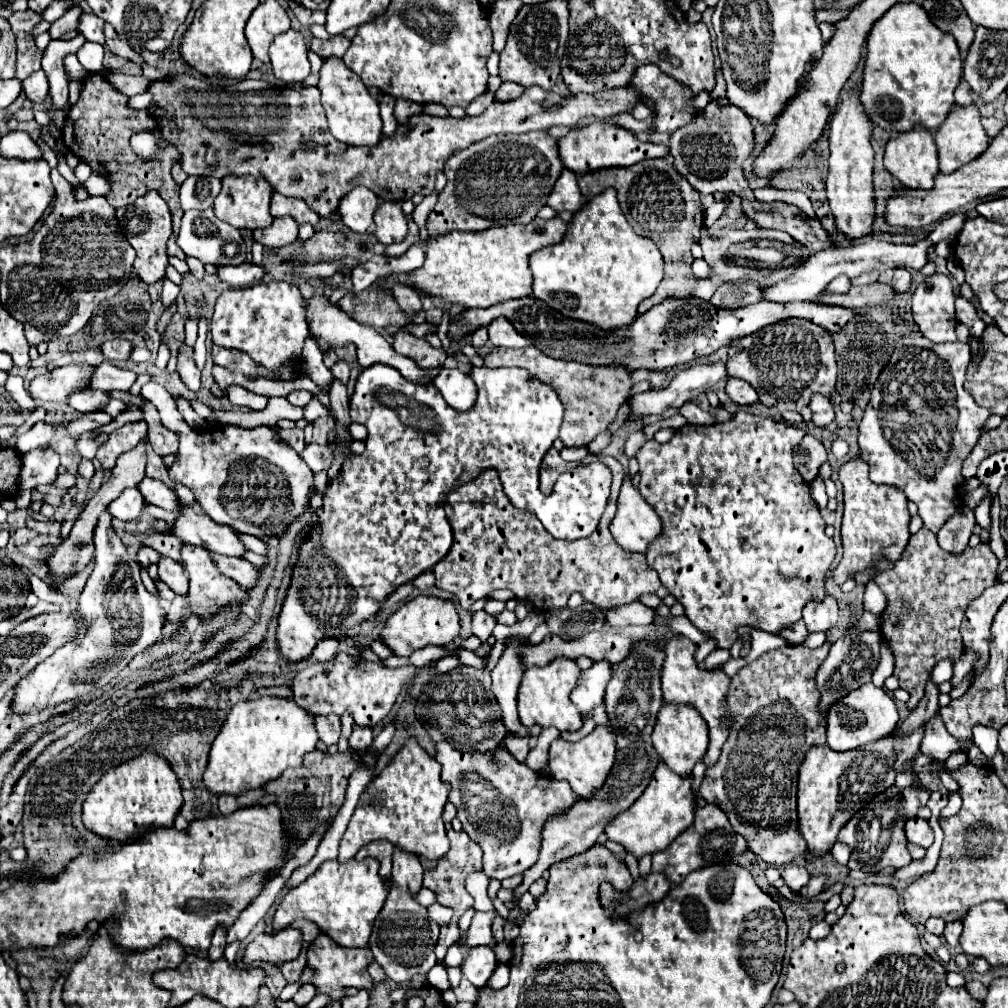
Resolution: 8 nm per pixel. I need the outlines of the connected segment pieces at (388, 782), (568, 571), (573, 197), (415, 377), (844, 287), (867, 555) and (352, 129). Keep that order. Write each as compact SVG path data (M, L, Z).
M410 738L396 758L362 792L356 812L340 840L338 862L354 858L362 846L374 840L388 840L390 844L402 848L404 852L416 854L422 860L440 860L450 848L442 822L446 802L448 784L440 780L440 764L426 754L414 738Z
M602 454L586 456L582 460L582 464L588 462L604 462L614 474L612 496L608 498L608 508L598 524L596 538L572 542L556 540L536 516L508 504L496 470L488 470L476 480L448 492L444 508L454 530L454 544L448 556L434 568L436 586L454 594L464 610L498 588L508 588L518 600L530 600L538 612L564 608L572 592L584 594L588 602L606 610L630 604L640 594L656 592L660 588L656 570L648 568L644 556L620 552L620 546L610 532L610 522L616 516L618 492L626 476L622 464L616 458Z
M564 168L564 172L560 174L560 178L554 184L554 190L548 198L548 206L554 210L570 210L570 212L578 212L582 208L582 194L578 188L578 176Z
M314 294L312 298L306 300L306 320L308 320L308 326L310 326L310 336L318 342L320 350L322 352L328 352L328 350L334 350L334 348L344 348L348 344L354 344L358 348L358 364L368 368L372 364L386 364L386 366L392 366L396 368L406 380L414 382L414 384L422 384L422 386L428 386L434 382L434 378L440 374L442 366L438 368L430 368L430 370L424 370L420 368L414 360L406 358L406 356L400 356L398 352L394 352L394 348L384 340L382 334L378 334L372 326L364 326L364 324L358 324L352 316L348 316L338 304L332 304L326 296L320 296L320 294Z
M840 274L838 278L834 278L834 280L828 284L828 288L824 290L824 294L826 294L826 292L844 294L844 292L848 292L848 288L850 288L850 278L848 278L848 276L844 276L844 274Z
M860 458L848 460L840 468L840 482L844 484L844 518L842 518L842 546L844 556L834 570L834 581L841 586L848 578L866 584L872 578L876 556L898 562L910 540L910 514L906 496L898 488L878 486L868 478L868 464Z
M324 60L320 70L318 90L322 94L322 104L328 116L330 132L336 140L350 146L376 146L382 138L382 120L378 102L368 94L364 82L342 62L342 60Z

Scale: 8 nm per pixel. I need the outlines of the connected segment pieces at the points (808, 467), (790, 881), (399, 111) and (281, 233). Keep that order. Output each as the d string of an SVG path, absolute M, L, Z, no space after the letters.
M804 436L802 442L794 448L794 466L806 482L812 482L818 476L820 466L826 460L828 460L828 454L824 444L814 436Z
M790 864L790 866L786 866L786 868L782 870L782 880L784 880L784 884L786 884L792 892L798 894L800 888L810 880L810 874L808 874L806 868L796 866L796 864Z
M396 100L396 108L394 108L394 116L398 120L398 124L408 124L408 120L416 114L422 112L422 106L410 100Z
M290 216L274 218L274 222L268 228L254 230L254 240L260 242L264 248L282 248L296 240L298 236L298 224Z

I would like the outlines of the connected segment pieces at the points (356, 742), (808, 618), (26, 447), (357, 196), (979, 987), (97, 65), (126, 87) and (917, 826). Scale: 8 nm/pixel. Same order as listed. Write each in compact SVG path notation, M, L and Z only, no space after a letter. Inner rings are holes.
M354 724L352 734L350 734L350 748L364 750L364 748L368 748L372 744L372 740L374 740L374 736L372 736L370 728L360 728L360 726Z
M826 596L820 604L808 604L804 608L804 618L808 632L828 632L838 624L838 606L832 596Z
M38 422L38 424L32 426L28 432L24 432L22 436L18 436L18 440L16 440L16 448L18 448L22 454L26 454L26 452L30 452L32 448L50 444L52 436L54 436L54 424Z
M354 188L352 192L348 192L348 196L344 196L338 212L342 214L342 222L348 228L352 228L358 234L366 234L372 230L378 202L378 196L374 192L368 192L368 188Z
M977 980L966 983L965 988L973 998L976 998L976 1000L983 1001L988 994L988 987Z
M86 41L76 56L80 63L90 72L103 69L104 47L96 42Z
M112 72L112 74L108 74L108 80L110 80L110 84L112 84L118 92L122 92L122 94L126 94L126 96L144 94L144 92L148 90L148 86L150 86L152 82L156 82L156 80L152 80L152 78L144 76L144 74L140 74L140 76L126 76L126 74L122 74L122 72Z
M910 818L904 826L906 830L906 838L922 848L930 848L932 842L934 842L934 830L932 826L928 824L928 820L922 820L922 818Z

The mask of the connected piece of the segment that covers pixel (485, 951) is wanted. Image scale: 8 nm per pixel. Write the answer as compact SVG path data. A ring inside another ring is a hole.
M478 946L478 948L470 948L468 958L462 964L462 974L476 988L484 988L496 966L498 966L498 960L496 960L494 950Z

